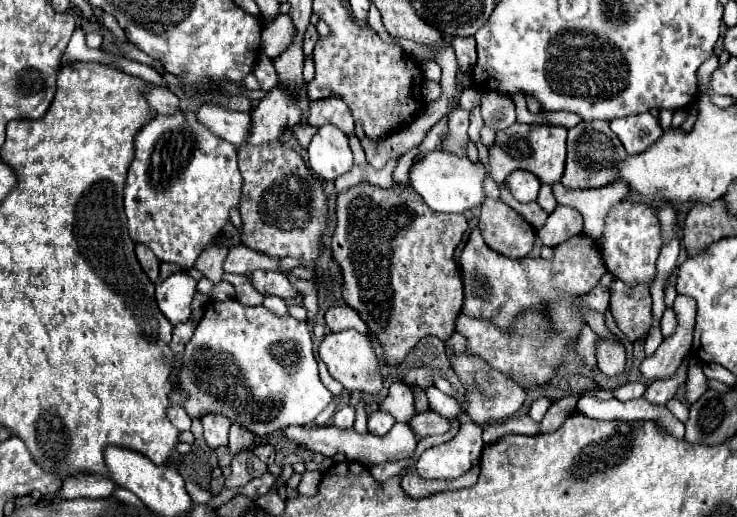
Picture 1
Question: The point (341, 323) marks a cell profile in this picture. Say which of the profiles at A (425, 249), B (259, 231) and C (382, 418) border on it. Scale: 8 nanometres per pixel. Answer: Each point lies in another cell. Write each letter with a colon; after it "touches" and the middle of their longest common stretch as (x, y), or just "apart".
A: touches (360, 317)
B: apart
C: apart

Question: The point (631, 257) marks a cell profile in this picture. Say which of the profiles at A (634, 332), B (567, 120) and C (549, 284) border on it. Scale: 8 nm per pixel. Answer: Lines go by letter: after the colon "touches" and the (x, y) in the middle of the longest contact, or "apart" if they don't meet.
A: touches (632, 285)
B: apart
C: touches (601, 256)

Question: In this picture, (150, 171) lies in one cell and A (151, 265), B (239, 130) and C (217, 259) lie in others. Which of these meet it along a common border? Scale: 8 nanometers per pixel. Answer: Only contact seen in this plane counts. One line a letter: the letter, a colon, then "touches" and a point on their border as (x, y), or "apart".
A: touches (150, 249)
B: touches (214, 132)
C: touches (202, 251)

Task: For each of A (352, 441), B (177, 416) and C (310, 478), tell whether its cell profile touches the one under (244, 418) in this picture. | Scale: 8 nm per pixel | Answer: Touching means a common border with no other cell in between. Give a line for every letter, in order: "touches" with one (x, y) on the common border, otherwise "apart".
A: touches (296, 424)
B: touches (186, 412)
C: apart

